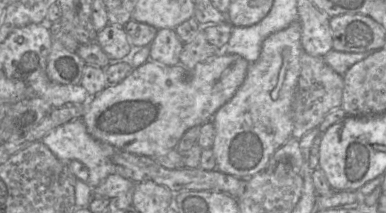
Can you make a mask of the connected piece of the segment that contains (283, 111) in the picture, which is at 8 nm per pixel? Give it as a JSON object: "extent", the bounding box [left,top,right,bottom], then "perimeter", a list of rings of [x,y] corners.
{"extent":[211,21,301,179],"perimeter":[[[293,21],[287,28],[268,36],[262,43],[258,60],[249,64],[246,77],[234,96],[213,116],[211,122],[215,128],[215,139],[211,147],[216,157],[216,170],[247,179],[265,168],[275,151],[292,137],[293,110],[292,103],[300,74],[301,24]]]}

